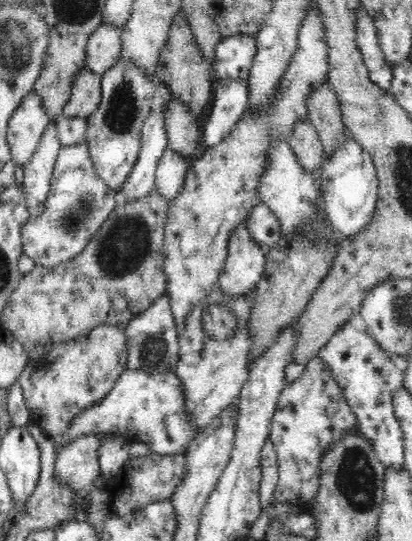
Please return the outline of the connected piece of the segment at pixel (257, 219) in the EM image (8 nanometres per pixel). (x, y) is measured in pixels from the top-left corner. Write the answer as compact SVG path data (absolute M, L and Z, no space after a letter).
M264 202L252 208L244 224L246 224L246 229L250 233L250 239L254 239L258 247L268 246L268 248L272 249L282 240L280 223L278 223L276 215Z

